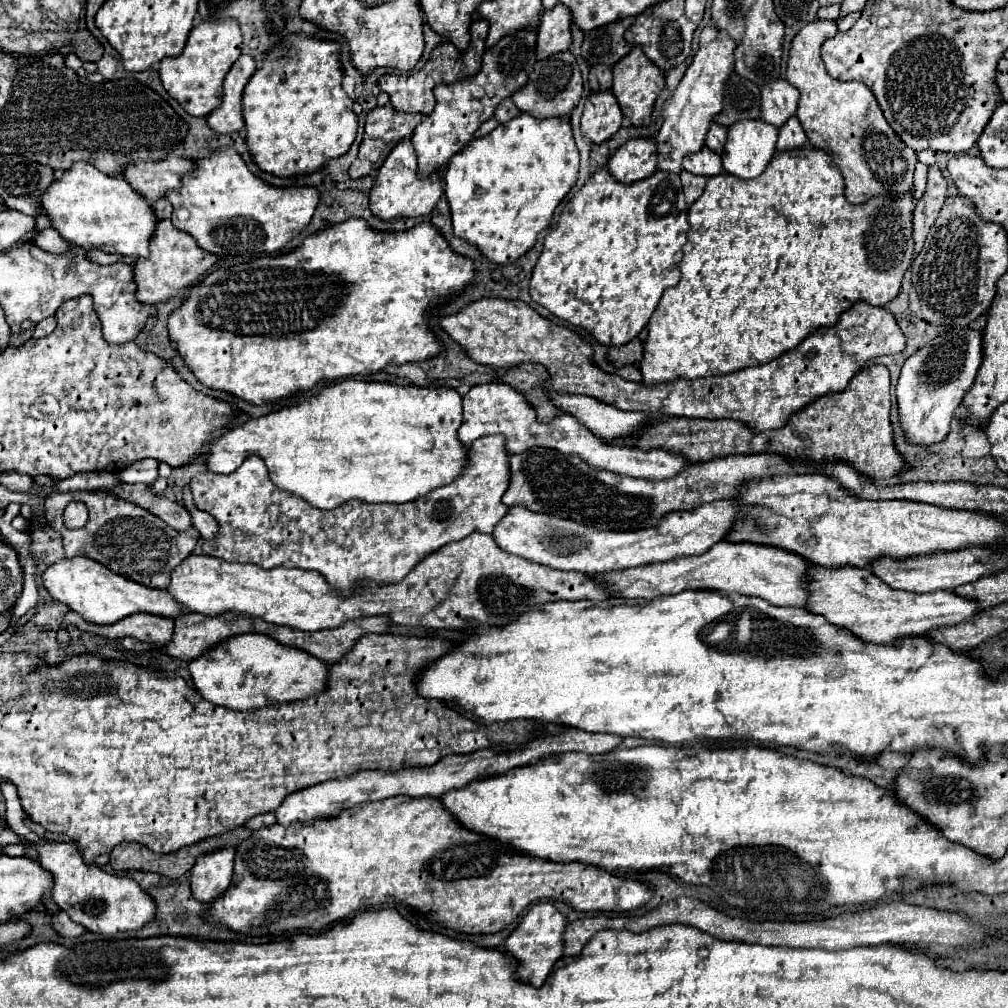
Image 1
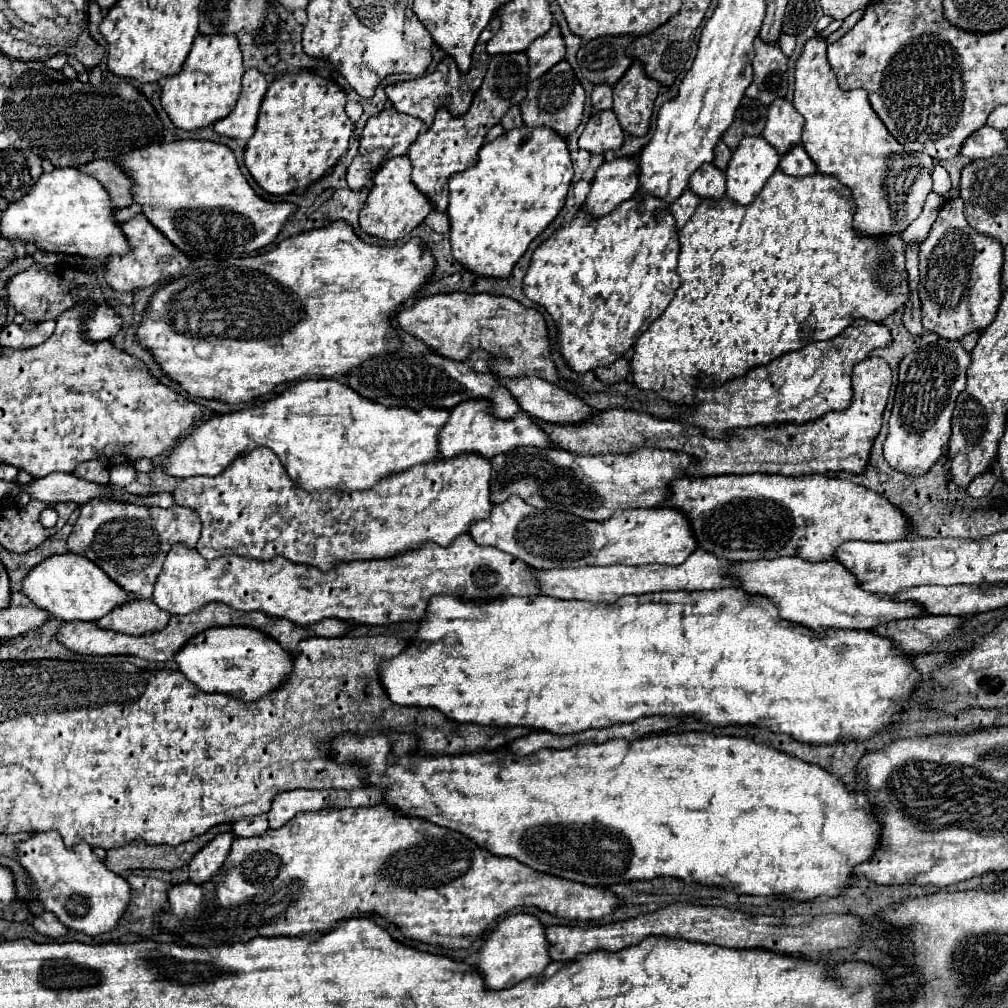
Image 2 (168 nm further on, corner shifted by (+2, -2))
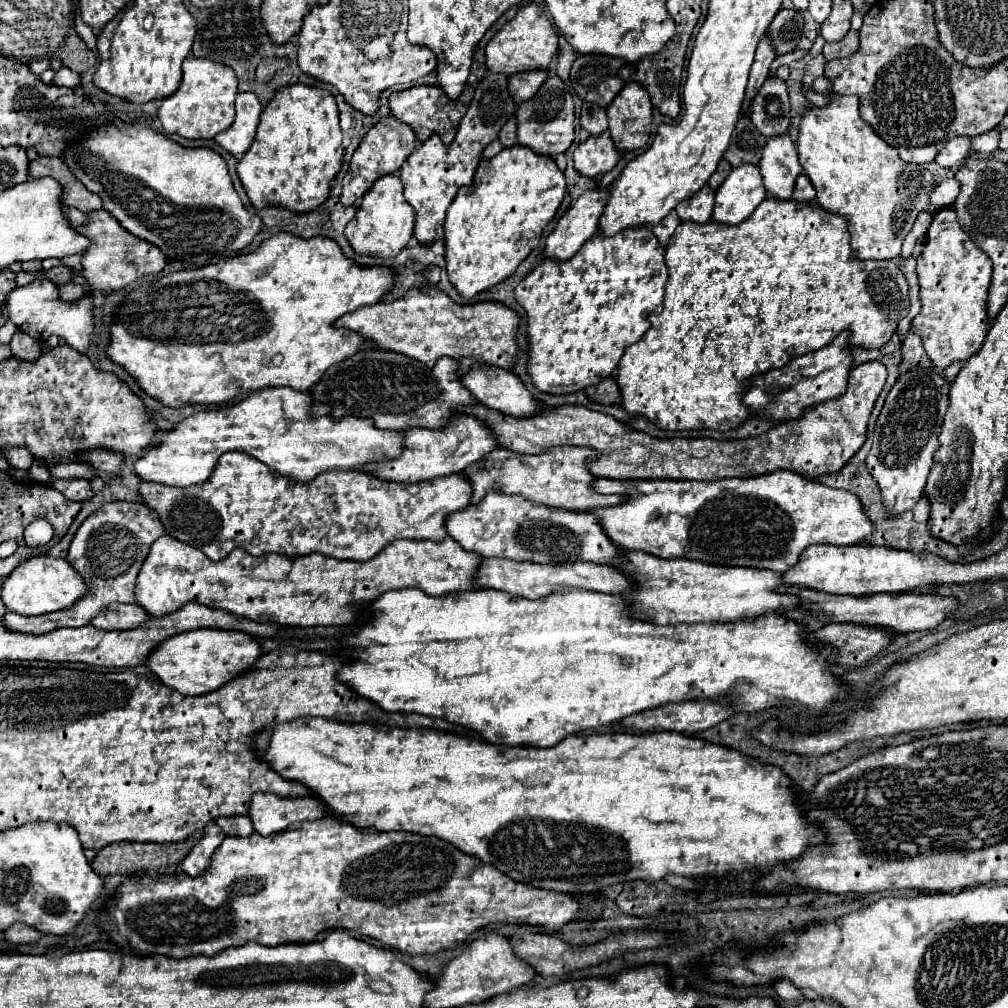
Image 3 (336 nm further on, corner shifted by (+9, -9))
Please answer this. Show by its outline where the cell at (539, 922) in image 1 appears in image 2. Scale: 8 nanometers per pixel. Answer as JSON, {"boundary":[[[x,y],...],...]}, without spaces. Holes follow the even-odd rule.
{"boundary":[[[510,915],[502,919],[484,945],[480,947],[480,959],[476,963],[476,969],[484,977],[484,985],[490,987],[490,991],[508,989],[514,983],[520,983],[528,977],[536,977],[544,971],[544,967],[550,963],[548,957],[548,943],[544,937],[544,925],[534,915]]]}

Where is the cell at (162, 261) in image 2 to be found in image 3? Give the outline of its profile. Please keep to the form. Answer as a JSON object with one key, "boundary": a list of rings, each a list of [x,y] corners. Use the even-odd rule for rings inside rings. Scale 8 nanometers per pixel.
{"boundary":[[[107,210],[89,214],[89,224],[79,226],[77,230],[81,230],[81,234],[93,242],[93,246],[83,254],[83,276],[93,290],[121,290],[137,278],[157,274],[165,268],[165,256],[161,250],[157,250],[157,246],[151,242],[129,234]]]}

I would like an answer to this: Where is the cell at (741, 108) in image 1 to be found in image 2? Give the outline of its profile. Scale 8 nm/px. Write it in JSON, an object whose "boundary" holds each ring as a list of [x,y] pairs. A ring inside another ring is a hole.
{"boundary":[[[744,97],[740,107],[738,107],[738,111],[736,111],[736,121],[724,133],[722,141],[734,151],[738,147],[740,139],[752,137],[752,135],[762,135],[766,117],[768,117],[766,105],[762,105],[758,99]]]}

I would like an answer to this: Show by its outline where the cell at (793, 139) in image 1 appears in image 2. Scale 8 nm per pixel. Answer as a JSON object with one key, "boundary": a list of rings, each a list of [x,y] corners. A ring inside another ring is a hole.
{"boundary":[[[796,145],[786,155],[782,155],[780,169],[792,177],[808,177],[808,175],[814,175],[818,171],[802,145]]]}

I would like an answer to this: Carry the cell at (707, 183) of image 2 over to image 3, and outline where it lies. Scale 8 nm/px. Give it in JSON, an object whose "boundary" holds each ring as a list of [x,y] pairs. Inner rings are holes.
{"boundary":[[[705,184],[697,194],[693,194],[693,198],[687,198],[685,202],[681,202],[681,206],[677,206],[677,214],[683,222],[693,220],[703,224],[709,222],[713,206],[715,206],[715,190],[709,184]]]}

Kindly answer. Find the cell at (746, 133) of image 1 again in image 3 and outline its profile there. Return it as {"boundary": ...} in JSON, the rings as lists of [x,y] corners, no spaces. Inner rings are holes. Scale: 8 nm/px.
{"boundary":[[[741,164],[729,172],[725,182],[717,188],[713,220],[723,224],[739,224],[747,220],[753,210],[767,196],[761,170],[753,164]]]}

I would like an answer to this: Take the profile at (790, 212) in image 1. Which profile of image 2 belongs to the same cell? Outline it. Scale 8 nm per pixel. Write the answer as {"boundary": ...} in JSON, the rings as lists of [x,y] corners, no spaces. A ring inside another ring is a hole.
{"boundary":[[[776,171],[768,183],[764,185],[762,193],[758,195],[754,202],[746,207],[734,203],[724,196],[720,200],[702,201],[692,215],[692,219],[682,227],[680,231],[680,255],[678,255],[678,275],[680,275],[680,287],[670,301],[668,309],[658,317],[648,331],[644,331],[638,341],[634,343],[634,355],[630,359],[630,369],[634,377],[634,385],[638,389],[646,391],[656,391],[658,397],[674,403],[674,405],[696,405],[694,399],[694,387],[718,387],[724,381],[746,375],[750,367],[760,367],[766,365],[774,359],[778,359],[784,353],[802,349],[810,341],[824,341],[840,335],[854,319],[864,317],[870,321],[884,321],[890,313],[894,313],[898,307],[904,307],[908,301],[908,275],[904,269],[904,245],[900,235],[890,235],[890,237],[860,237],[852,229],[852,219],[854,219],[854,199],[852,193],[846,185],[840,185],[838,179],[832,179],[830,175],[810,175],[810,177],[790,177],[784,175],[782,171]]]}

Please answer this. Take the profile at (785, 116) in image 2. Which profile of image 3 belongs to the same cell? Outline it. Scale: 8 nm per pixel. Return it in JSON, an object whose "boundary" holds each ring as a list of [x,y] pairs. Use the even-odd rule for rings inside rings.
{"boundary":[[[789,132],[781,136],[771,136],[763,148],[759,162],[763,182],[769,196],[789,200],[793,194],[793,180],[801,174],[801,164],[797,158],[797,148]]]}

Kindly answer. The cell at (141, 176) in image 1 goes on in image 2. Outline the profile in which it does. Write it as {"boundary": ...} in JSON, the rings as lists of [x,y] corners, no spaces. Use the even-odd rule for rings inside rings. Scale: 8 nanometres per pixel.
{"boundary":[[[94,159],[94,161],[86,163],[86,165],[80,165],[78,169],[84,171],[86,175],[92,175],[100,183],[104,183],[114,207],[128,207],[132,203],[132,195],[130,195],[132,181],[118,167],[118,163],[104,161],[104,159]]]}

